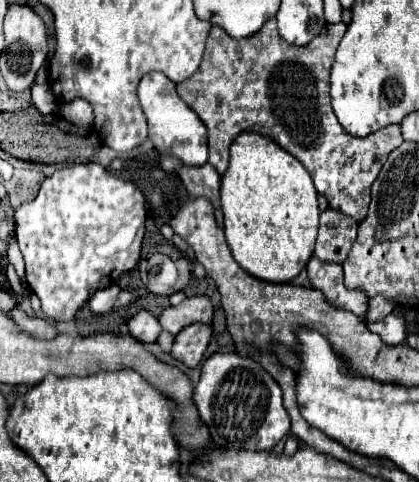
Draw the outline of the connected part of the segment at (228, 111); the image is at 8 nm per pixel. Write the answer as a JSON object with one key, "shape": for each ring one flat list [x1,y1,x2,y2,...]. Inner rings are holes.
{"shape":[[275,19,267,21,255,35,251,35,251,39,231,39,221,27,211,27,199,69,187,81,177,85,177,93,205,123,209,131,209,163,219,171,219,175,227,171,231,143,243,131,253,131,273,139,279,147,297,157,311,173,317,191,327,197,331,209,341,211,353,217,355,221,365,219,371,199,371,185,377,179,383,163,387,161,387,155,403,143,403,137,399,125,383,127,383,131,377,131,375,135,367,135,363,139,345,133,339,125,331,109,329,71,333,65,337,45,345,35,345,29,345,23,325,25,323,31,311,43,297,47,289,45,285,39,279,37]]}

